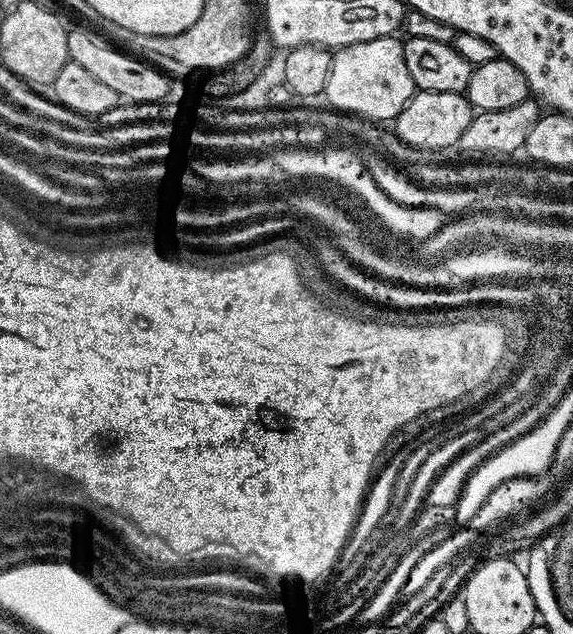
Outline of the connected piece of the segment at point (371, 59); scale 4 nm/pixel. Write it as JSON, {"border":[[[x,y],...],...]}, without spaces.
{"border":[[[398,37],[369,40],[352,46],[340,46],[331,55],[331,67],[325,87],[327,106],[344,114],[380,124],[390,123],[405,108],[414,94],[415,85],[405,68],[403,42]]]}

